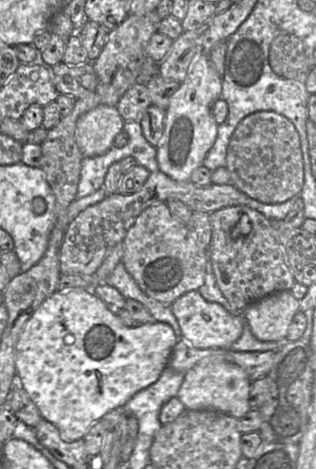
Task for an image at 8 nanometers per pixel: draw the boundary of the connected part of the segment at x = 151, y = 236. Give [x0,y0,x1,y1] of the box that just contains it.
[123,202,208,306]

